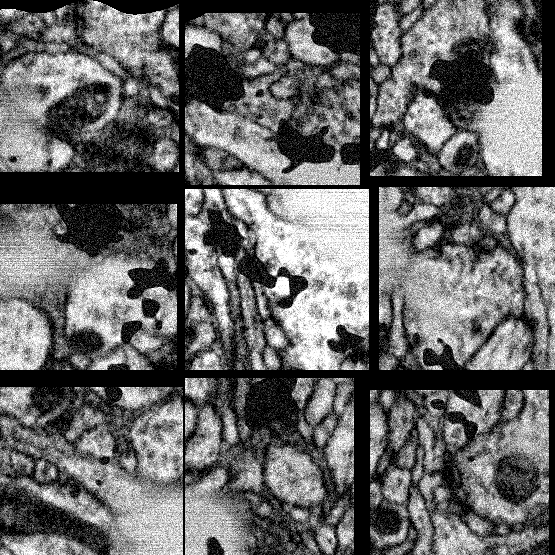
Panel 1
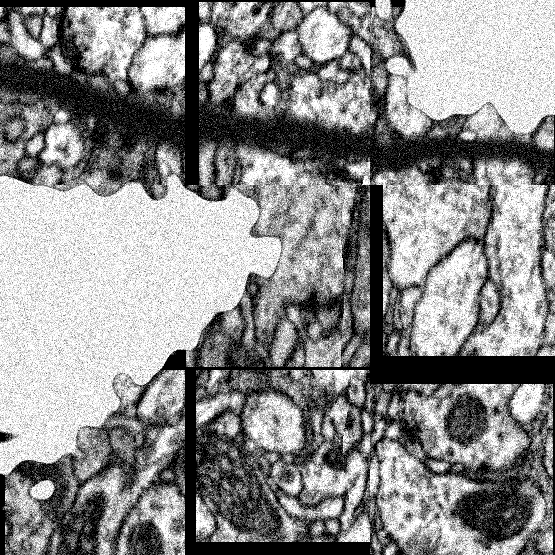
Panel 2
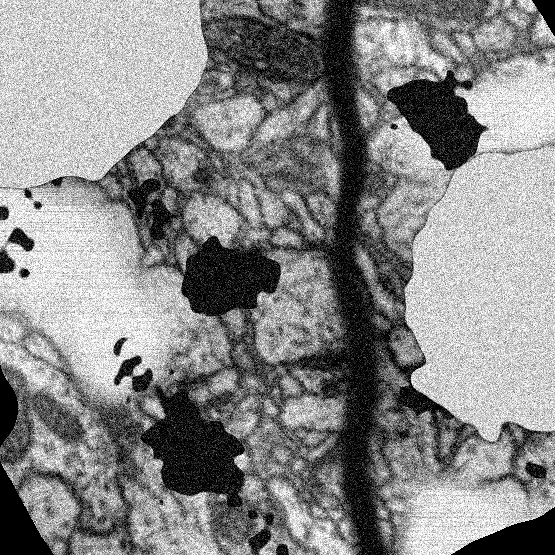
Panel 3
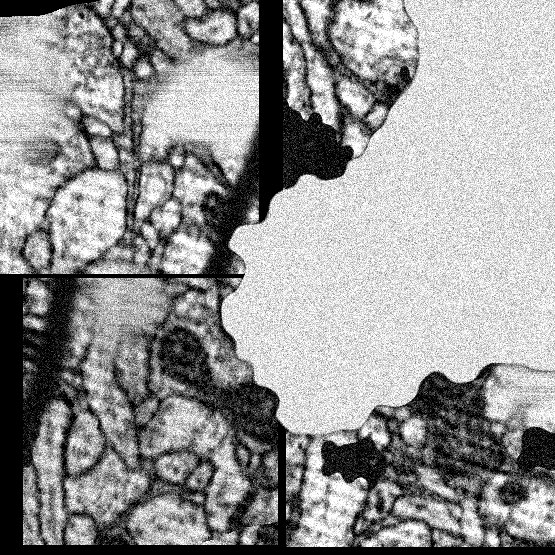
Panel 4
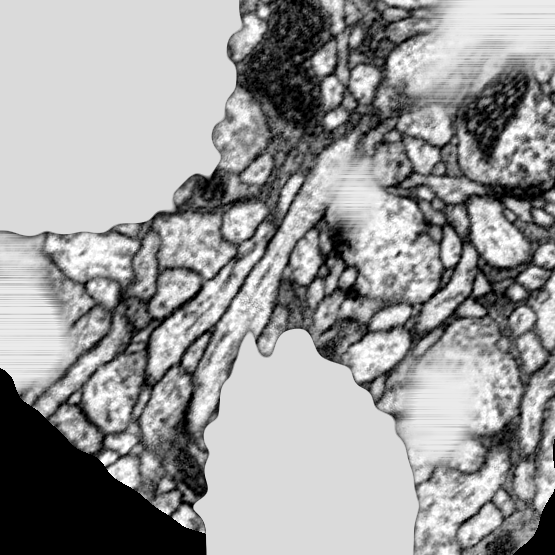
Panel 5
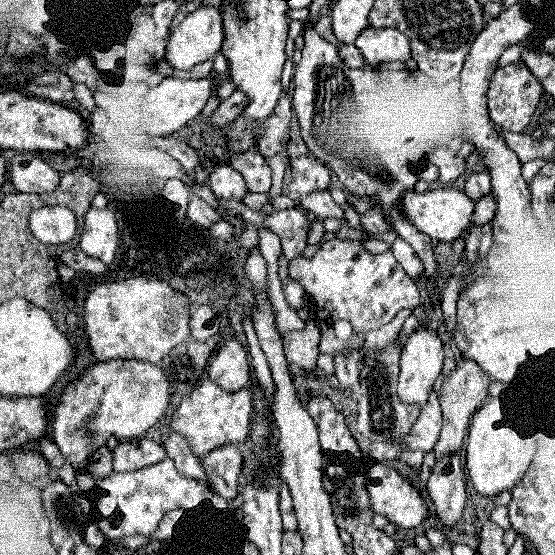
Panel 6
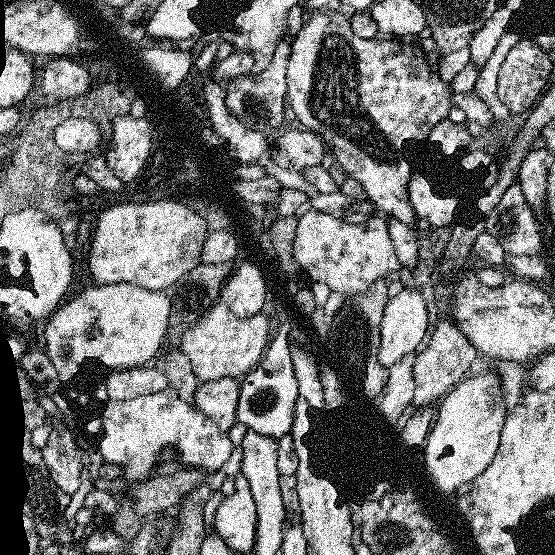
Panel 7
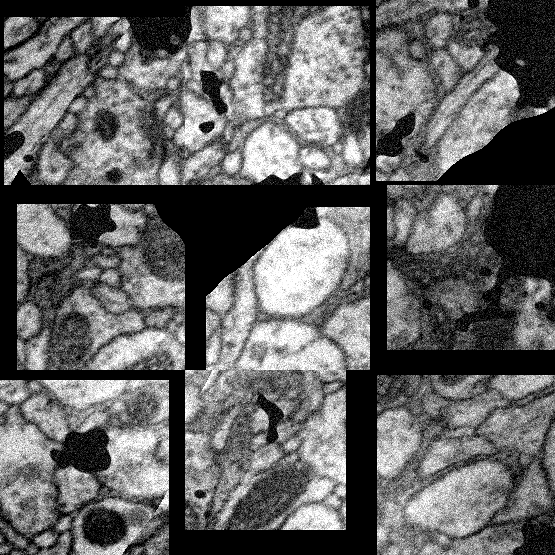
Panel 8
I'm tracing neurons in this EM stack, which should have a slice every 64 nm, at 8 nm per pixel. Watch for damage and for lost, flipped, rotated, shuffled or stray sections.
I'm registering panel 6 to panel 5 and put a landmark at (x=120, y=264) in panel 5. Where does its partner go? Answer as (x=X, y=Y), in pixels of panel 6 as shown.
(x=169, y=487)

